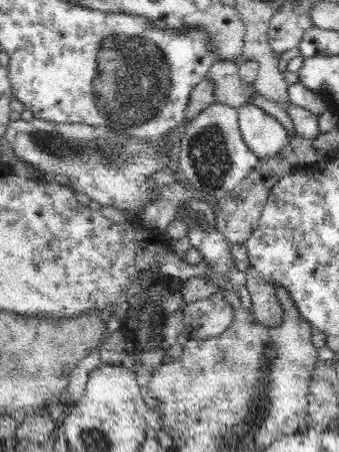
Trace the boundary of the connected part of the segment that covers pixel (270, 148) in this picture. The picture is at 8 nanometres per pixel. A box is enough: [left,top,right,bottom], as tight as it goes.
[238,104,289,158]

